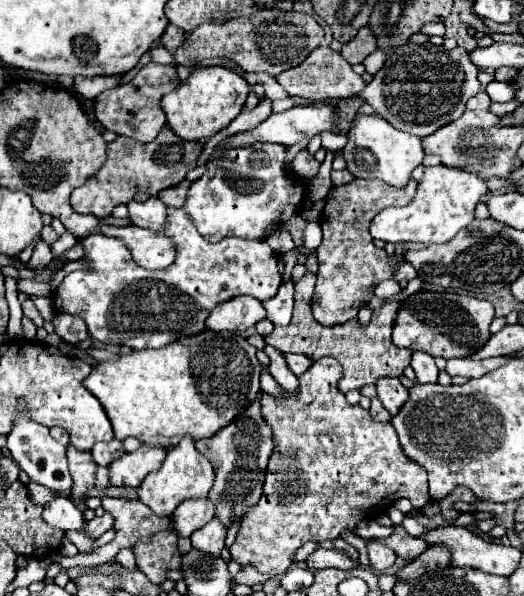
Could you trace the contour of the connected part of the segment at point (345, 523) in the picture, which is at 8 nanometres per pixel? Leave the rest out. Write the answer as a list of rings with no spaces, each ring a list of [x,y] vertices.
[[[324,357],[316,363],[312,363],[312,367],[298,377],[300,381],[300,389],[298,393],[290,395],[290,393],[284,393],[286,399],[284,401],[274,401],[270,395],[262,393],[262,415],[264,419],[268,421],[268,425],[272,427],[272,433],[274,433],[274,453],[270,457],[270,463],[268,463],[268,469],[266,469],[266,483],[264,483],[264,491],[262,491],[262,497],[260,501],[250,507],[246,511],[246,515],[242,517],[242,523],[240,523],[240,531],[238,531],[238,537],[236,541],[230,545],[230,553],[232,553],[232,559],[238,563],[238,565],[256,565],[256,569],[260,569],[262,573],[268,573],[268,575],[282,575],[288,571],[288,567],[292,565],[292,555],[296,553],[298,547],[302,547],[306,541],[326,541],[326,539],[338,539],[340,533],[344,529],[354,529],[362,519],[372,519],[372,517],[378,517],[382,513],[386,513],[398,499],[406,497],[412,501],[412,505],[416,509],[422,509],[426,503],[430,503],[430,495],[428,495],[428,477],[426,477],[426,471],[412,463],[406,455],[402,455],[402,449],[398,447],[398,439],[396,439],[396,431],[390,423],[378,423],[370,417],[370,413],[366,409],[362,409],[360,405],[350,405],[346,401],[346,397],[338,391],[338,369],[342,369],[332,357]]]

